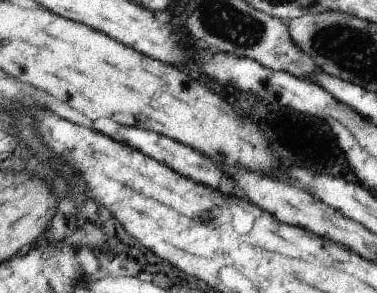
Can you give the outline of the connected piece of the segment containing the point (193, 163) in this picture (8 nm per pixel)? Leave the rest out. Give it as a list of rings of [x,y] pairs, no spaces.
[[[120,126],[120,135],[122,135],[124,143],[130,143],[130,147],[138,147],[138,151],[142,151],[151,159],[158,159],[158,163],[166,163],[166,167],[174,167],[174,171],[178,171],[178,175],[186,175],[188,179],[194,179],[196,183],[206,183],[208,187],[218,187],[218,191],[226,191],[226,195],[234,193],[234,183],[224,173],[220,173],[220,169],[209,158],[202,157],[194,149],[140,127]]]

